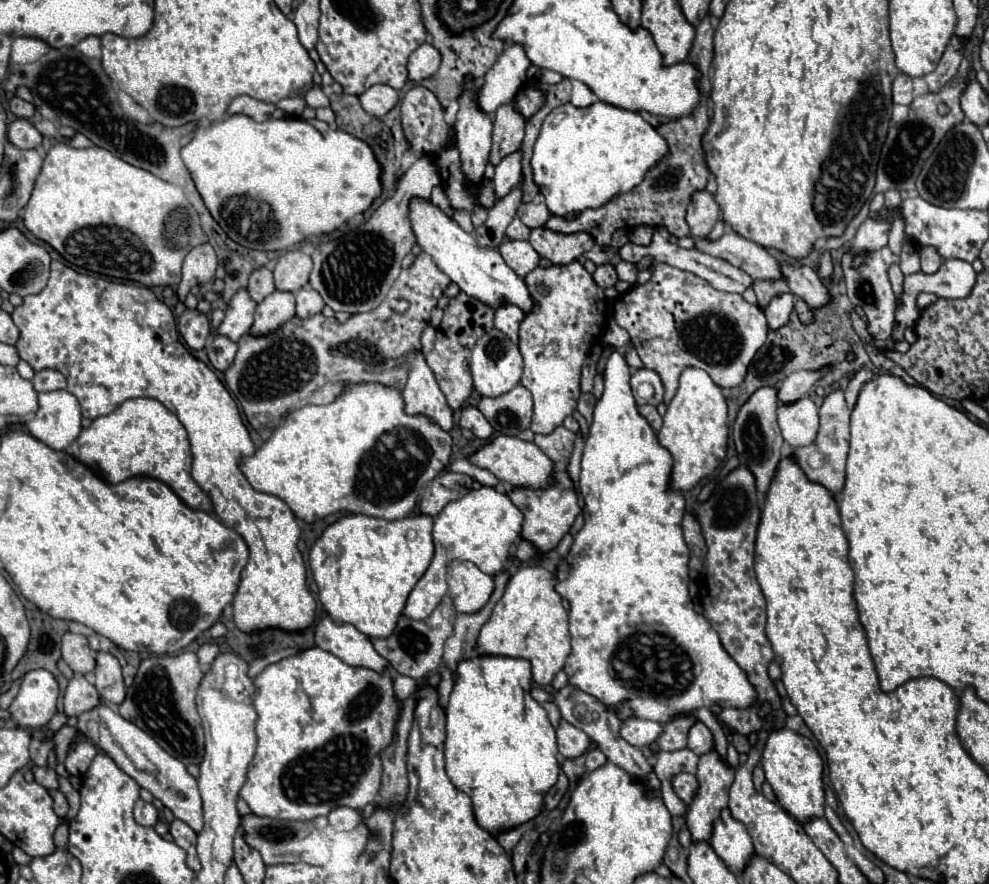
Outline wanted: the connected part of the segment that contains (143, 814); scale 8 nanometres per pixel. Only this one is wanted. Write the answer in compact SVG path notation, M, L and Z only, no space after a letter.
M138 800L134 806L134 820L142 826L154 826L158 822L158 810L152 804Z

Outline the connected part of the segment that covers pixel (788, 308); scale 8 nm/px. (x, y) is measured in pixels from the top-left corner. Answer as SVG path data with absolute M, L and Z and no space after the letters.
M782 294L782 296L774 298L770 302L770 306L764 310L770 330L778 330L778 328L786 326L790 320L792 308L794 308L794 296L792 294Z

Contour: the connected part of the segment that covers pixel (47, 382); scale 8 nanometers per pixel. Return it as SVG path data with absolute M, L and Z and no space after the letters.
M40 370L40 372L36 372L32 384L34 384L36 392L64 390L66 388L66 378L58 370Z

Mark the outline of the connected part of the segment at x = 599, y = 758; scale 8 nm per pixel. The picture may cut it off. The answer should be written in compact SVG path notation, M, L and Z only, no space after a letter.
M598 748L596 750L588 750L588 754L586 754L586 768L588 768L588 772L592 772L592 770L604 766L604 764L606 764L606 756Z

